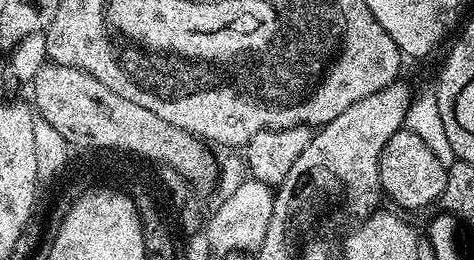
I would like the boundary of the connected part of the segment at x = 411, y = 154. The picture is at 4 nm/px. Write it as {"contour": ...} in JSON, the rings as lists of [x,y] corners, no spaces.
{"contour":[[[407,128],[397,130],[395,136],[387,140],[381,153],[379,172],[384,197],[390,198],[395,205],[402,206],[397,207],[402,211],[421,210],[432,202],[434,205],[449,183],[447,167],[437,159],[435,152],[431,152],[431,148],[427,148],[427,144],[423,144],[423,140],[419,140],[419,136],[415,136]]]}

